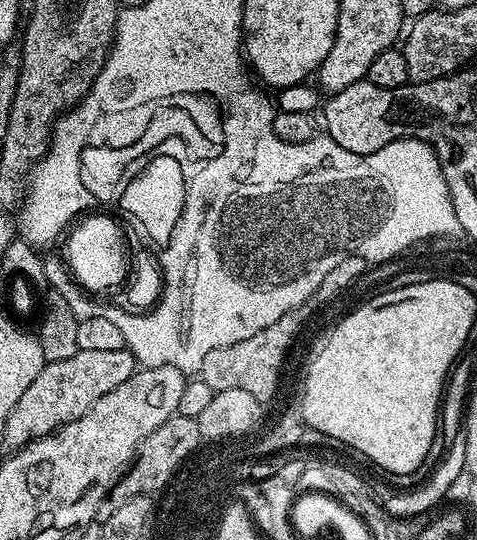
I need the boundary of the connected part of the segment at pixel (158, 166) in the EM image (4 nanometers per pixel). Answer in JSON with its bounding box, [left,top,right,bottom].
[16,89,458,376]

